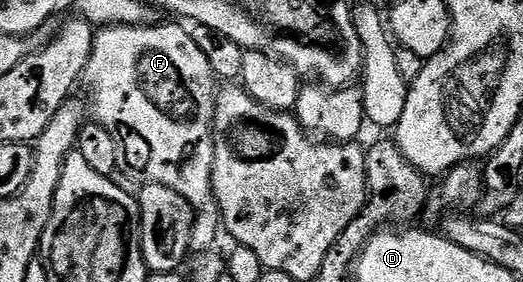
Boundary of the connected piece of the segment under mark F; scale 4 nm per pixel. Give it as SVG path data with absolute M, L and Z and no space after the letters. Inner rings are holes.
M163 22L161 25L143 25L141 27L103 27L94 36L94 44L92 45L92 57L86 66L84 83L90 86L90 111L93 122L99 123L104 129L108 129L108 133L112 133L112 137L118 143L120 159L130 170L130 175L134 179L139 179L139 184L159 183L168 189L172 189L176 193L180 193L188 200L191 209L194 211L194 228L190 234L190 245L195 252L209 252L214 242L218 239L218 231L220 235L220 216L218 214L218 202L214 196L214 186L212 185L212 165L214 164L214 100L216 98L216 76L212 65L208 65L208 57L204 57L204 53L200 53L200 45L196 45L196 41L192 41L189 30L184 26L173 27L172 24Z

